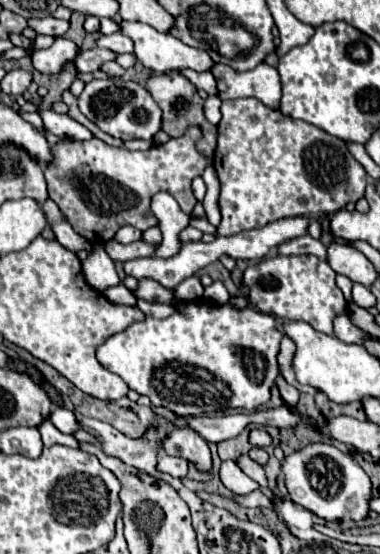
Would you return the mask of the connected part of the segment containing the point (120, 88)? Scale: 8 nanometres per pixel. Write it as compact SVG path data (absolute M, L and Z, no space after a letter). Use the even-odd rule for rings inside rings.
M104 78L104 80L92 80L84 86L84 92L78 98L80 112L94 122L102 132L128 142L128 140L152 140L154 134L162 126L162 110L150 96L150 92L132 82L132 80L122 80L122 78Z

